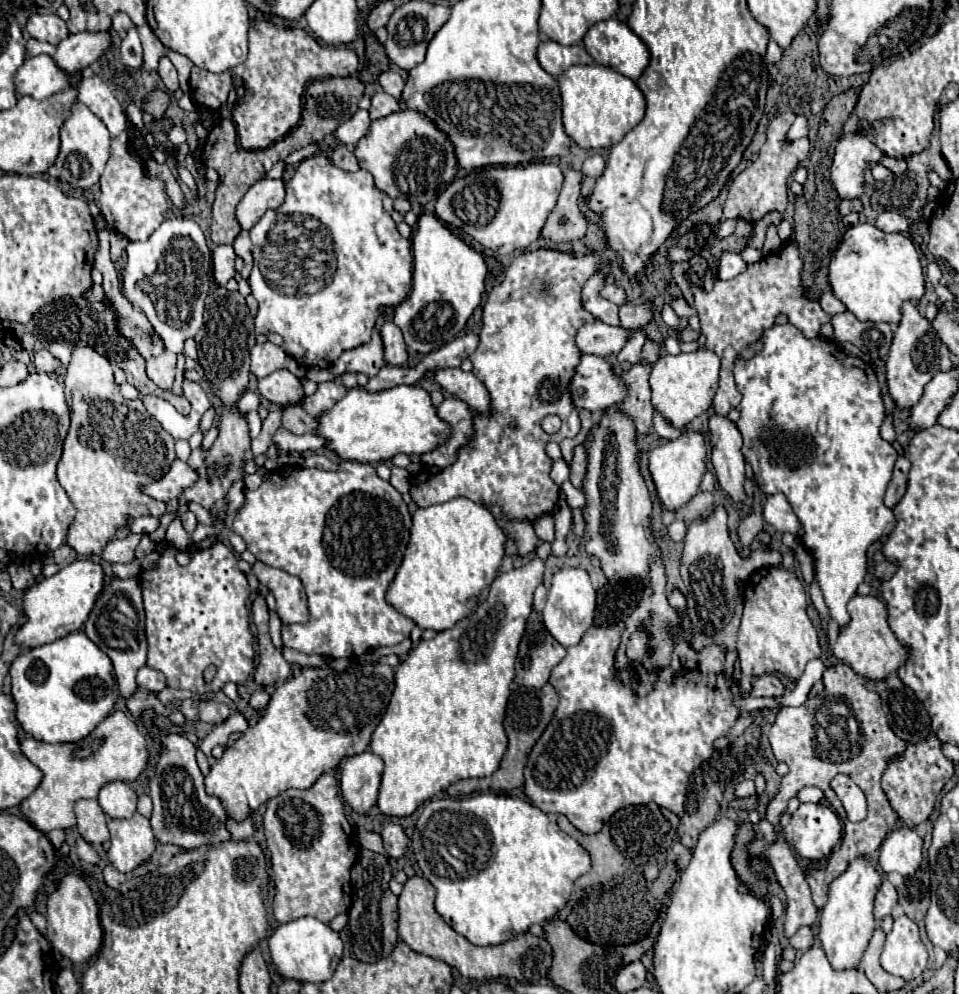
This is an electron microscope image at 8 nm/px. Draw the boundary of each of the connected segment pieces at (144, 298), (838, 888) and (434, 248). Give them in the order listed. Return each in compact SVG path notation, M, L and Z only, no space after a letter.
M188 217L166 219L146 241L130 241L126 245L126 269L124 269L124 295L138 305L150 319L156 333L160 333L168 351L182 353L184 341L194 337L204 325L204 303L212 283L212 251L206 245L206 237L196 221Z
M854 857L846 871L842 871L828 889L828 903L820 911L820 933L818 941L826 951L834 969L858 967L868 941L874 931L874 897L882 883L882 871L874 867L870 857Z
M422 213L412 235L412 291L396 307L394 323L402 329L410 349L426 355L450 343L482 301L488 267L484 255L454 235L434 213Z

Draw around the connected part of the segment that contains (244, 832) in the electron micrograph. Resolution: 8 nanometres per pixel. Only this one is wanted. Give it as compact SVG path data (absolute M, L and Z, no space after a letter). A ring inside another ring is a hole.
M248 815L244 821L236 821L232 817L228 817L228 825L226 825L232 833L234 841L244 841L250 839L254 835L254 825L252 825L252 817Z

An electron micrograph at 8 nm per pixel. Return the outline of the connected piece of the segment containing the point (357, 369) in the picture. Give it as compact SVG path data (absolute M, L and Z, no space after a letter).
M380 317L376 321L372 339L356 349L350 349L346 353L342 353L342 357L330 367L330 371L334 375L342 375L348 371L354 373L364 373L368 377L374 377L384 365L384 345L382 345L382 337L380 337L380 327L384 325L384 317Z

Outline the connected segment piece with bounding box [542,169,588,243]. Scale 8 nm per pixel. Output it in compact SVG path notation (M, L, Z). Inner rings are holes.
M566 169L564 177L566 179L562 185L558 203L542 229L542 237L552 239L554 243L576 241L576 239L584 237L586 227L588 227L588 219L582 215L582 211L578 207L580 185L582 185L584 173L576 171L576 169Z

